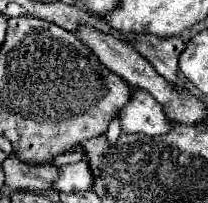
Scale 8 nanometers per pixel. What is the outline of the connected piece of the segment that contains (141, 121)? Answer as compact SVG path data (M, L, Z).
M137 88L125 108L119 112L119 118L125 134L159 136L165 134L165 130L169 130L173 124L169 116L165 116L163 106L151 94L147 94L147 90Z

